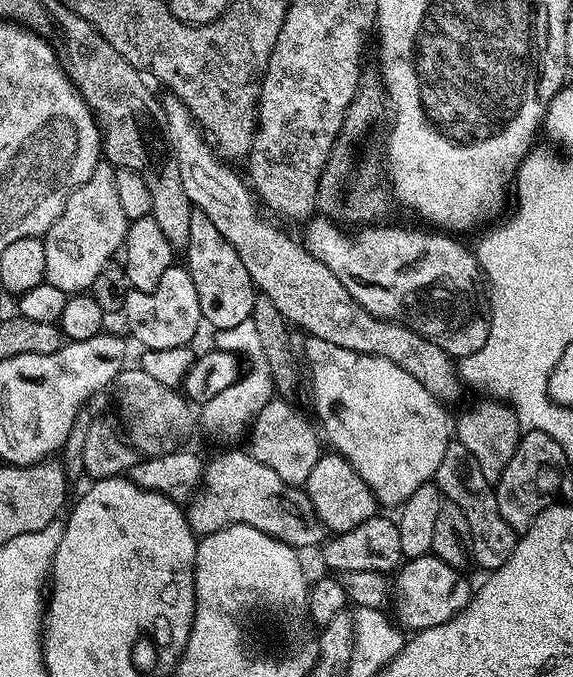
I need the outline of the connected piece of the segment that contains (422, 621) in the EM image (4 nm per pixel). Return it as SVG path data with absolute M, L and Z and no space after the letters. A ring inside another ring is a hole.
M420 556L417 560L409 560L399 569L400 584L398 580L398 598L400 594L400 620L399 623L405 629L419 630L445 624L451 616L463 611L468 605L468 601L474 595L473 585L468 585L468 580L457 569L451 568L449 564L444 564L437 556Z

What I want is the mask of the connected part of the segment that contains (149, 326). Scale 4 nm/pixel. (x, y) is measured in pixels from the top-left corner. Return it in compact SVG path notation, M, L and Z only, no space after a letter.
M184 266L168 268L166 274L162 274L162 282L158 282L153 292L129 291L123 297L123 308L128 328L144 350L168 350L171 347L191 345L196 331L202 325L198 290L194 290L194 282Z

